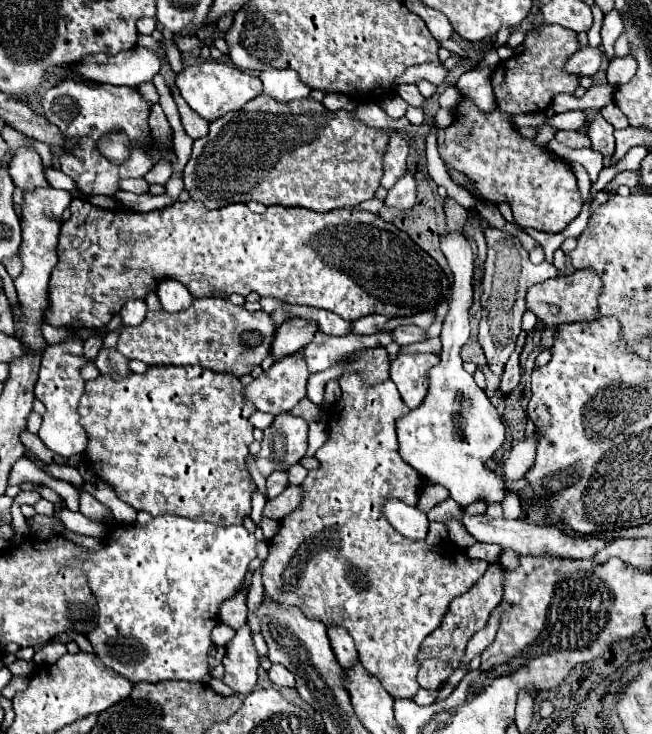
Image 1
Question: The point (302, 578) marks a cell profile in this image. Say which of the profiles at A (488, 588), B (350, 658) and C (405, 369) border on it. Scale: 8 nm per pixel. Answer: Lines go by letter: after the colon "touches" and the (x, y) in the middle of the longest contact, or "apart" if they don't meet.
A: touches (440, 624)
B: touches (350, 635)
C: touches (399, 393)

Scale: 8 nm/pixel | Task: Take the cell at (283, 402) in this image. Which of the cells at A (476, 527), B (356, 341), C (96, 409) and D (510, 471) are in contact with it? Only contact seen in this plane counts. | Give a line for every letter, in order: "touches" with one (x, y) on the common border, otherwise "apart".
A: apart
B: touches (307, 363)
C: touches (247, 398)
D: apart

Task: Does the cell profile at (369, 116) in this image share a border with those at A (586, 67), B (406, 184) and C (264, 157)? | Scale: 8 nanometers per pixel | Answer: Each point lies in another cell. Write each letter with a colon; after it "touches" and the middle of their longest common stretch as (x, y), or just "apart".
A: apart
B: apart
C: touches (365, 124)

